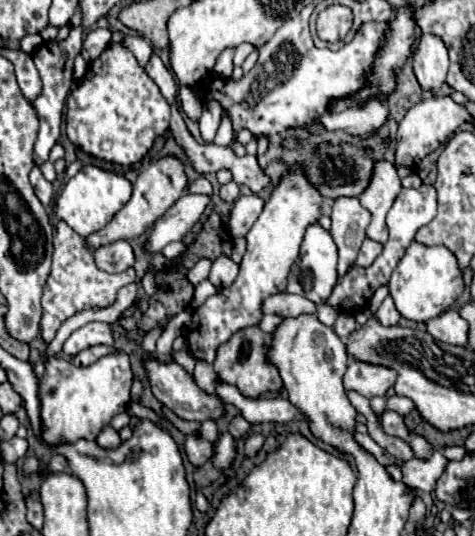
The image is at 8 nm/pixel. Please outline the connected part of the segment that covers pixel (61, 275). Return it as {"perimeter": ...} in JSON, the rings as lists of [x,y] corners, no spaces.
{"perimeter":[[[65,222],[57,224],[55,230],[55,238],[53,238],[53,268],[49,274],[49,280],[45,284],[43,290],[43,318],[41,318],[41,336],[43,340],[49,344],[59,326],[71,318],[73,314],[81,312],[81,310],[89,310],[89,308],[107,308],[115,302],[119,288],[127,286],[129,282],[135,280],[135,270],[129,268],[125,272],[119,274],[109,274],[97,268],[93,254],[85,248],[85,240],[75,234]]]}

